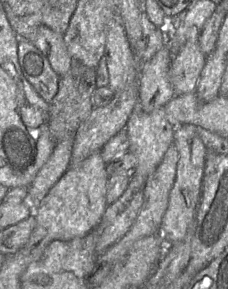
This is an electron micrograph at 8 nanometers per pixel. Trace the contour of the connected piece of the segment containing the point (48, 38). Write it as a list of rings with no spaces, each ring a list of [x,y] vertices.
[[[42,25],[37,27],[27,39],[47,57],[58,76],[63,76],[69,71],[73,60],[67,51],[64,34]]]

